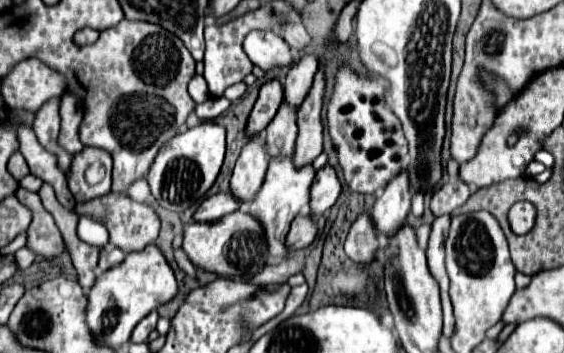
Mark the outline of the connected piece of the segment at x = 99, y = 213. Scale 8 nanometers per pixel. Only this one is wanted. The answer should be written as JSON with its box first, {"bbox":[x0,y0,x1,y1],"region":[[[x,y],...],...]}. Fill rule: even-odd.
{"bbox":[73,193,159,253],"region":[[[109,193],[105,197],[99,199],[91,199],[87,203],[77,203],[73,209],[77,215],[91,215],[95,219],[105,221],[107,231],[109,231],[109,243],[113,247],[119,247],[125,253],[133,253],[133,251],[143,251],[147,245],[151,245],[157,235],[159,235],[159,219],[157,213],[145,205],[145,203],[137,203],[125,195],[117,195],[117,193]]]}

